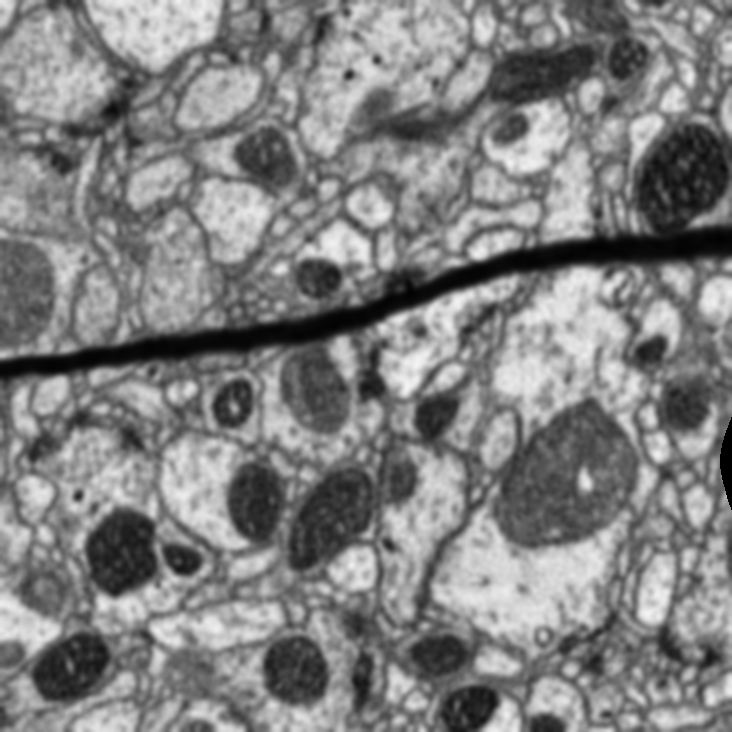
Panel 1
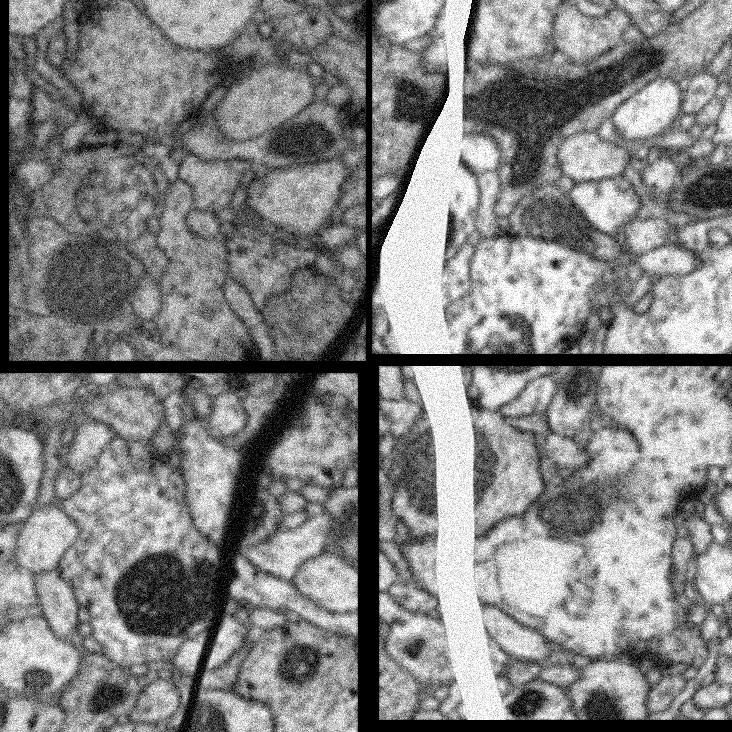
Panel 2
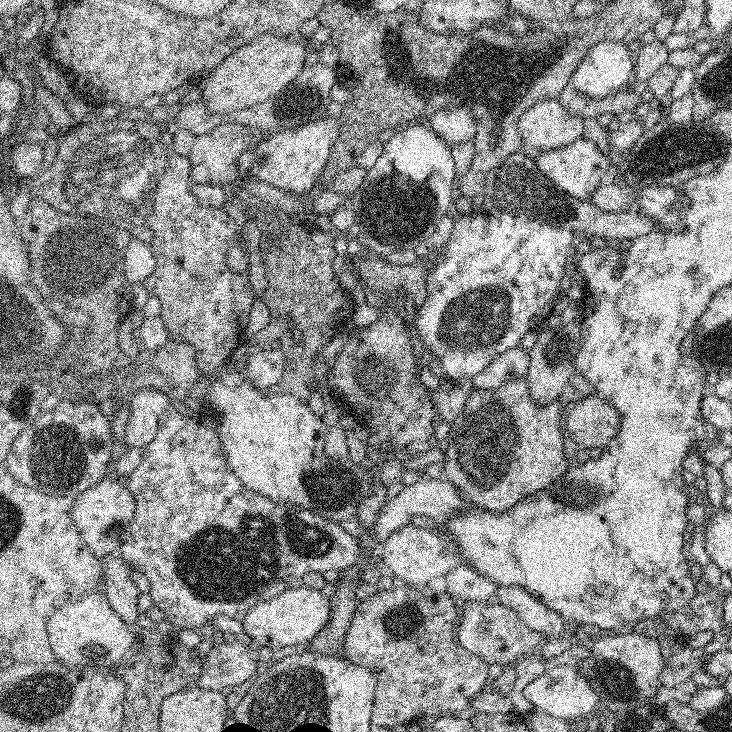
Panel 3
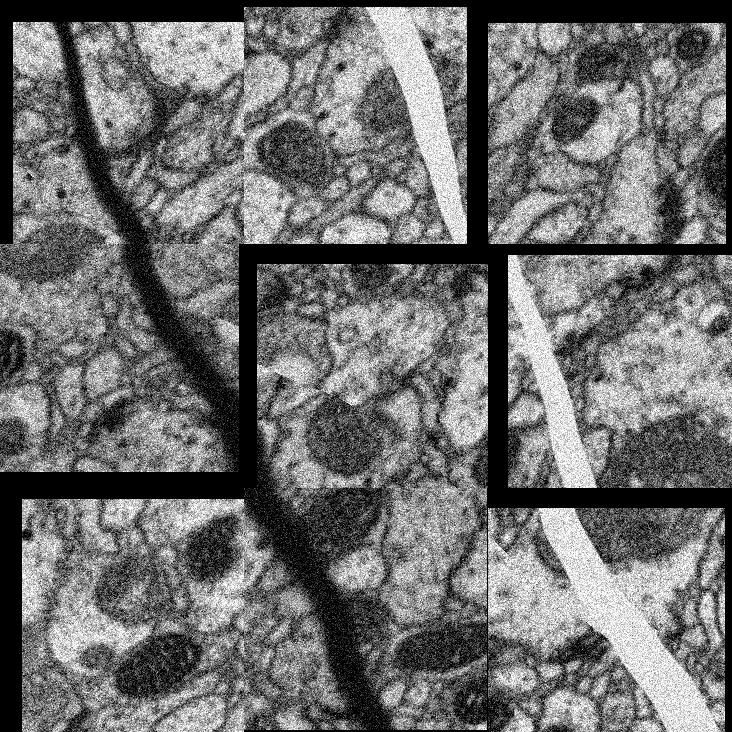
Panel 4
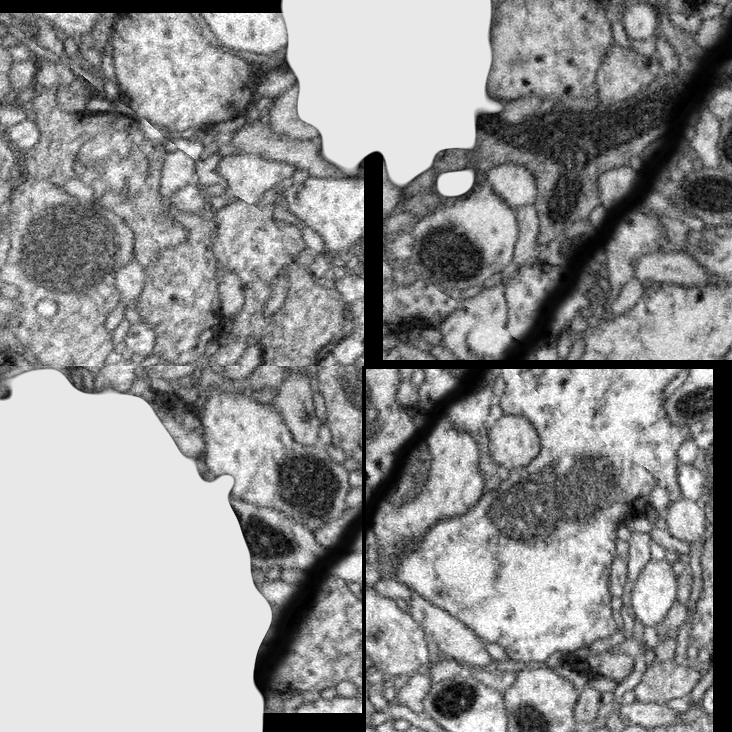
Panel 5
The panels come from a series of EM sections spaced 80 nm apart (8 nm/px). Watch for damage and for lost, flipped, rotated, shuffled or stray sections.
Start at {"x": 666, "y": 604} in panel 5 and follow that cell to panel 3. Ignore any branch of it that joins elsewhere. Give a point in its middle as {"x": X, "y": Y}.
{"x": 727, "y": 538}

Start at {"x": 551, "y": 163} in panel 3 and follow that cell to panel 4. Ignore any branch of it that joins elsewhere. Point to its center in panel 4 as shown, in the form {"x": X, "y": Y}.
{"x": 559, "y": 227}

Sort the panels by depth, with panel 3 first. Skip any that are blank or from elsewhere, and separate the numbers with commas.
3, 2, 5, 1, 4

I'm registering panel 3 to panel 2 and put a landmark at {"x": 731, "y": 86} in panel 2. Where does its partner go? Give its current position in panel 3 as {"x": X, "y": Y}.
{"x": 682, "y": 48}

